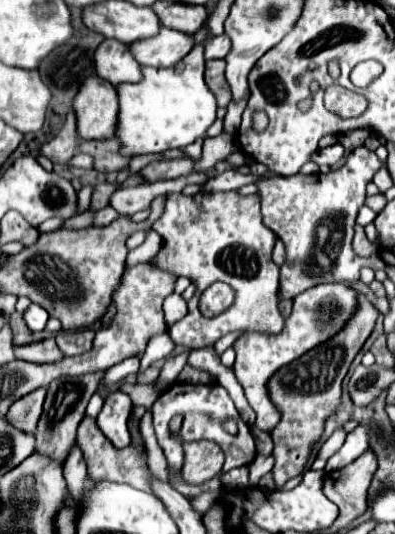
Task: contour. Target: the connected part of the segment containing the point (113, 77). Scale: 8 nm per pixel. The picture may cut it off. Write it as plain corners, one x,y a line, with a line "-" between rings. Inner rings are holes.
104,40
96,54
96,72
110,84
118,86
122,82
140,82
142,80
142,68
132,56
130,48
126,44
120,44
118,40

